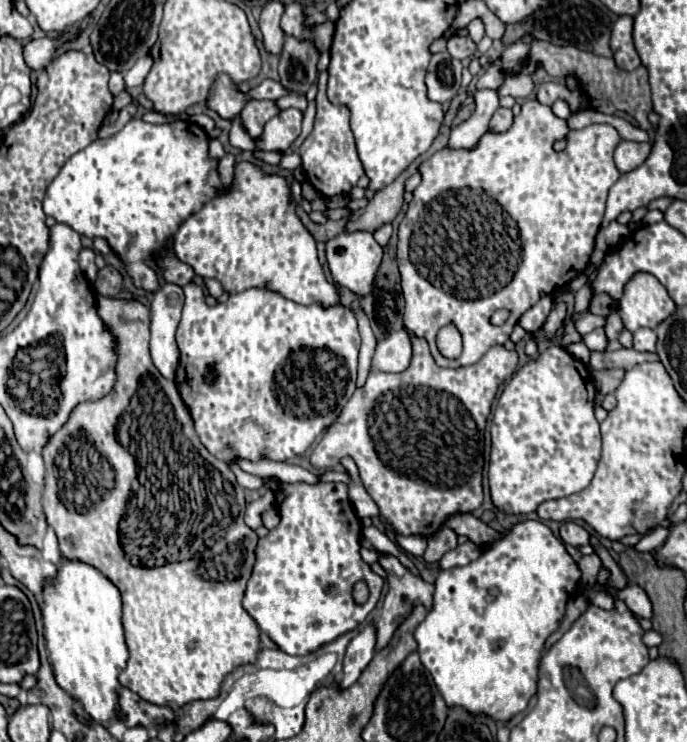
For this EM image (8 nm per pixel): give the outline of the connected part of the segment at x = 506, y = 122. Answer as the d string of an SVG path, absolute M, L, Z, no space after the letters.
M497 108L495 110L495 114L493 114L493 118L491 118L491 124L489 124L489 128L493 130L493 132L505 132L509 126L511 126L511 122L513 122L513 112L509 110L509 108Z

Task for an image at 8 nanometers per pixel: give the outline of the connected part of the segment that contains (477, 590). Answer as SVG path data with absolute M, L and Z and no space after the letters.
M535 520L515 524L513 530L509 534L505 534L503 540L495 540L491 546L483 548L481 558L473 560L471 564L467 564L463 568L441 570L437 580L435 580L435 606L427 614L427 618L417 626L415 638L417 638L417 644L419 644L421 662L431 672L431 676L433 676L439 692L443 694L447 706L463 706L469 712L489 714L497 722L509 722L515 714L523 712L527 708L527 704L529 704L529 698L537 690L537 666L539 666L539 658L541 658L541 652L543 652L543 644L559 628L559 624L561 624L561 620L565 616L565 606L567 606L569 594L573 594L577 590L579 580L581 580L581 570L579 570L577 562L567 554L563 542L557 540L545 524L535 522Z

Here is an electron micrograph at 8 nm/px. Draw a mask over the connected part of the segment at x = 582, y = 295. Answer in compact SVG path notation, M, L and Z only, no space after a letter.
M587 282L587 286L583 286L577 294L575 294L575 304L573 304L573 314L581 314L581 312L585 312L587 308L589 308L589 302L591 302L591 296L593 296L593 292L591 292L591 288L589 288L589 282Z

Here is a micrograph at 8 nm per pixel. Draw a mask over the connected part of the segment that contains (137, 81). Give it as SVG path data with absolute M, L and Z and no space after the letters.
M151 56L139 58L139 60L135 62L135 66L133 66L129 72L125 72L125 84L127 84L129 88L131 88L131 86L141 86L141 84L145 82L149 70L151 70Z

